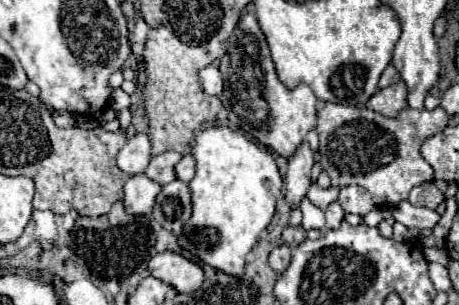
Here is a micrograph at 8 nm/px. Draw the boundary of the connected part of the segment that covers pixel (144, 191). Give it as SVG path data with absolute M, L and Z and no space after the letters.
M137 173L133 175L127 183L125 183L125 211L129 211L129 215L147 215L153 209L155 197L159 195L161 185L155 183L153 179L149 179L145 173Z

